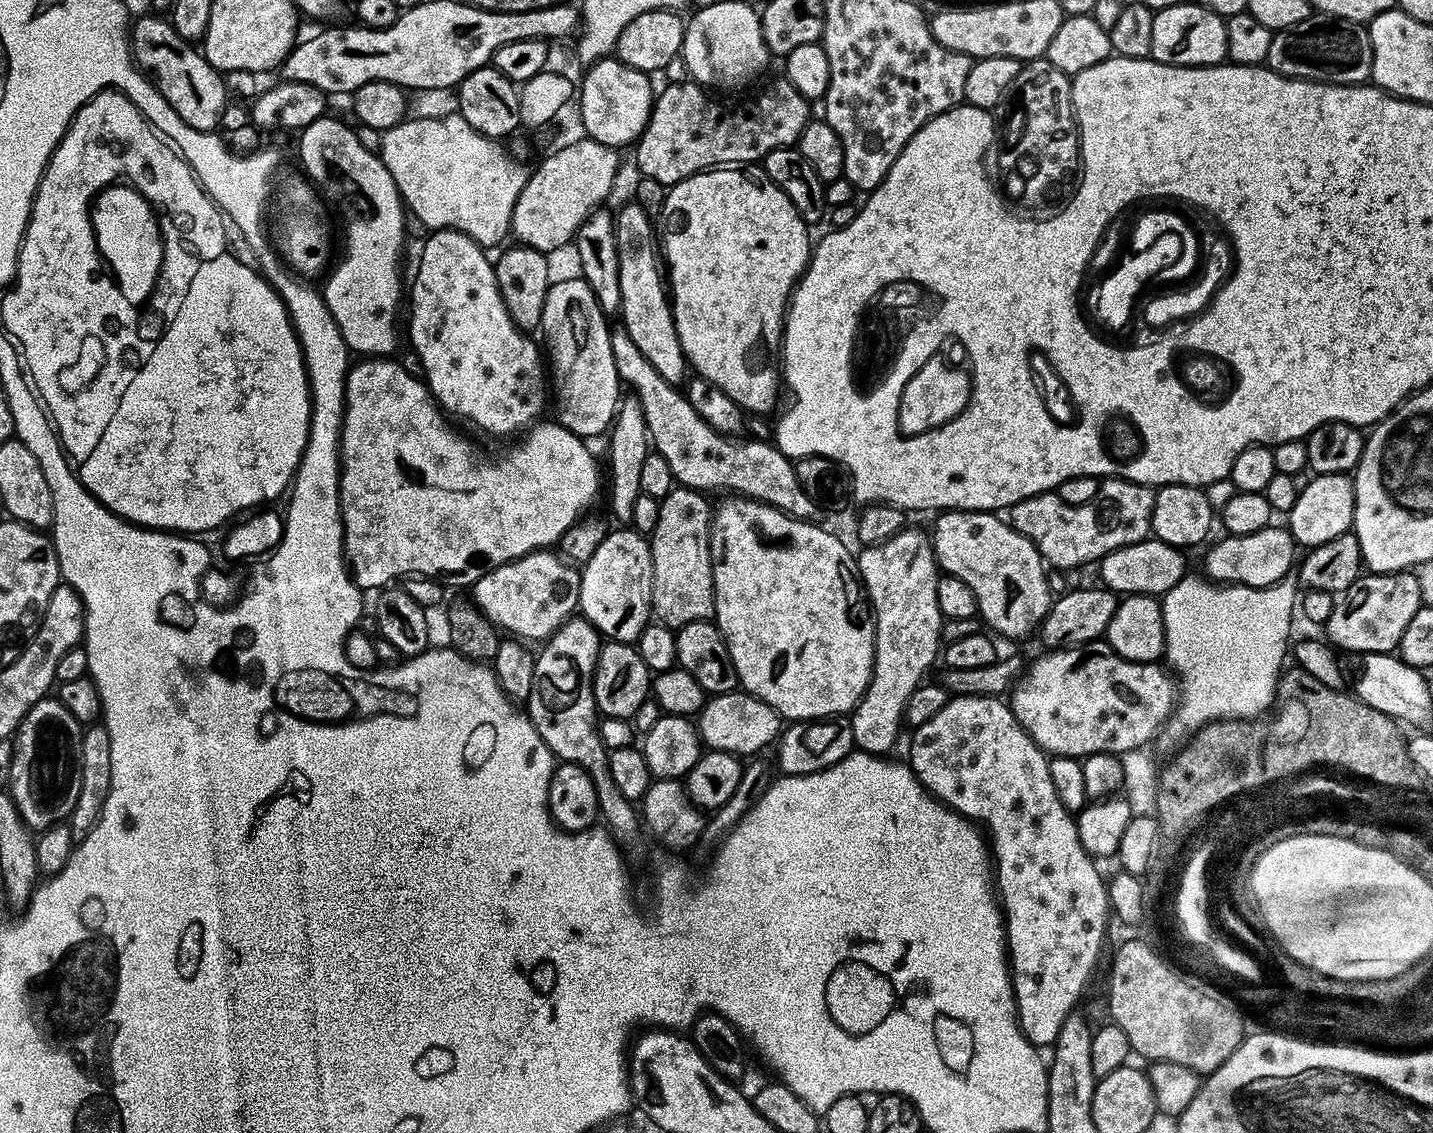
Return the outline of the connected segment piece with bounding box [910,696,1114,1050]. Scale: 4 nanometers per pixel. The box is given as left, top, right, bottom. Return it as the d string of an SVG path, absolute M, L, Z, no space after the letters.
M957 696L949 699L941 712L934 714L926 726L915 729L912 740L912 760L910 767L925 788L944 804L960 816L973 822L979 822L990 833L990 852L994 857L994 883L998 889L998 899L1002 905L1006 921L1006 935L1008 937L1008 954L1012 970L1012 989L1016 992L1016 1012L1020 1016L1020 1028L1024 1036L1041 1050L1051 1049L1062 1034L1062 1028L1073 1013L1080 1007L1080 999L1100 964L1100 955L1104 952L1104 943L1108 940L1108 915L1113 915L1113 906L1109 900L1109 885L1100 877L1097 861L1084 848L1080 837L1080 826L1077 817L1062 806L1062 798L1058 798L1058 790L1054 790L1054 778L1050 778L1050 760L1045 752L1032 741L1030 734L1018 722L1012 713L1011 707L1003 699L991 696Z

